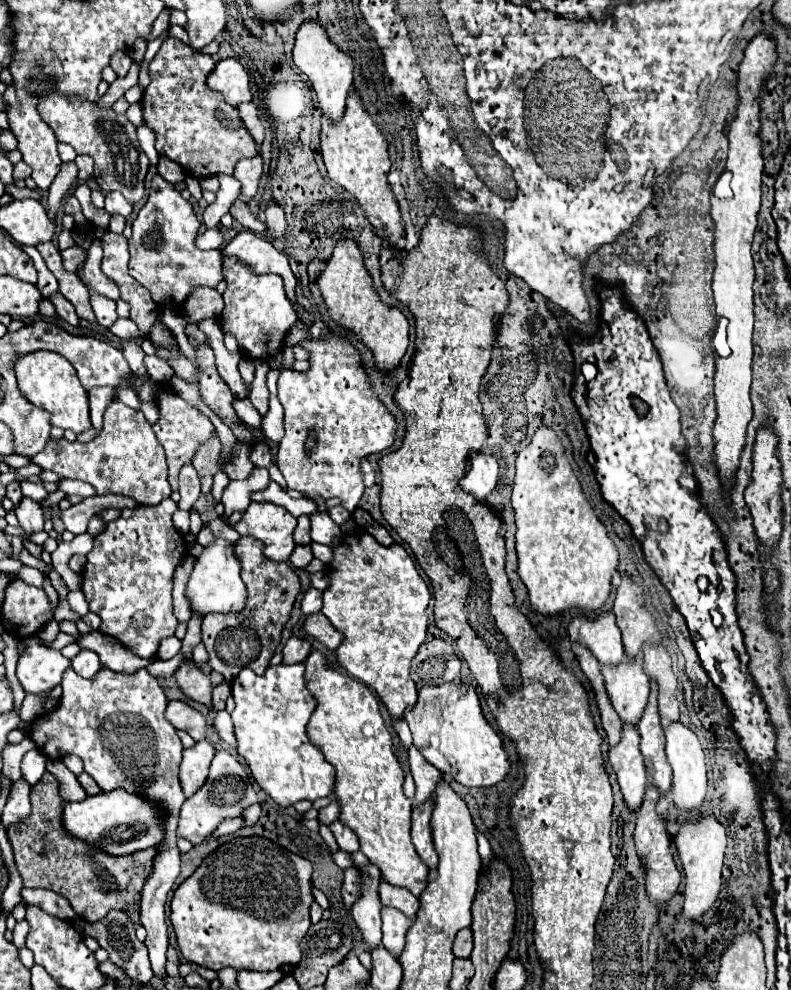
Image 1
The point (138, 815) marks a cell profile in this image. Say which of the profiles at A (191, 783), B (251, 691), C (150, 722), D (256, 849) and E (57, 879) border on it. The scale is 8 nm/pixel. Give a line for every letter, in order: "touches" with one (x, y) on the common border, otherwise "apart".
A: apart
B: apart
C: touches (152, 806)
D: apart
E: touches (93, 846)

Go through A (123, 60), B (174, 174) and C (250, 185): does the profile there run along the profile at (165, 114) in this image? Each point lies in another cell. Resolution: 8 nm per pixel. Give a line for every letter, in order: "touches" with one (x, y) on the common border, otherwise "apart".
A: apart
B: touches (174, 162)
C: touches (240, 159)

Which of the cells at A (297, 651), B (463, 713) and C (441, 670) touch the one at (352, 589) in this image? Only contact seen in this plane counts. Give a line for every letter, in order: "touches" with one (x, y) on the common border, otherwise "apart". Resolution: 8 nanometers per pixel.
A: apart
B: touches (413, 706)
C: touches (410, 667)

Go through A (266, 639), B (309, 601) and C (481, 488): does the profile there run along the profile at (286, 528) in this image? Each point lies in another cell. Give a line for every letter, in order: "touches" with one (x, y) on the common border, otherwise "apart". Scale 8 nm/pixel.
A: touches (263, 548)
B: apart
C: apart

